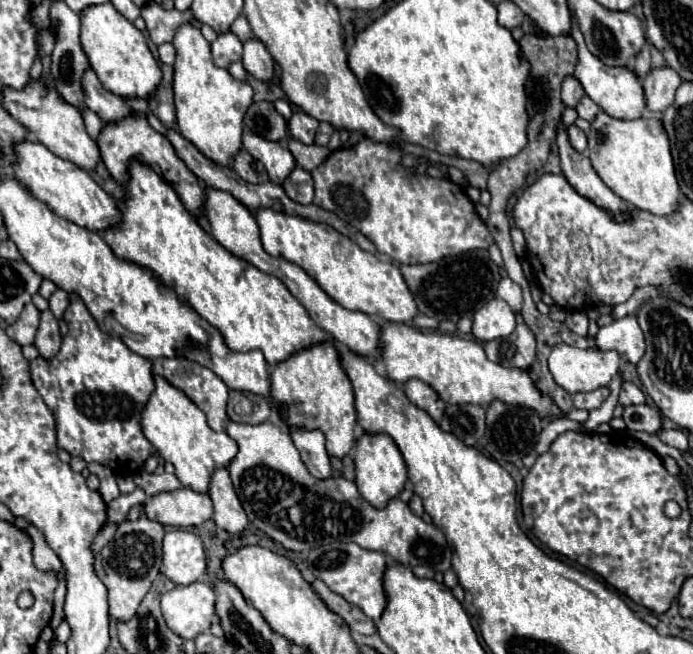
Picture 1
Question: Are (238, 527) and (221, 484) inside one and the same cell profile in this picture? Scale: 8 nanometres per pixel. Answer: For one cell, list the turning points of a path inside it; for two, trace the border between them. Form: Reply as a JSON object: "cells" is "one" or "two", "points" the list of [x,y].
{"cells":"one","points":[[231,517],[225,503]]}

